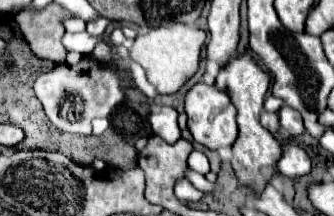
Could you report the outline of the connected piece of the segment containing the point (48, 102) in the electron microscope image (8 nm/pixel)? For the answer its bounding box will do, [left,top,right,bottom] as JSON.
[34,54,124,136]

